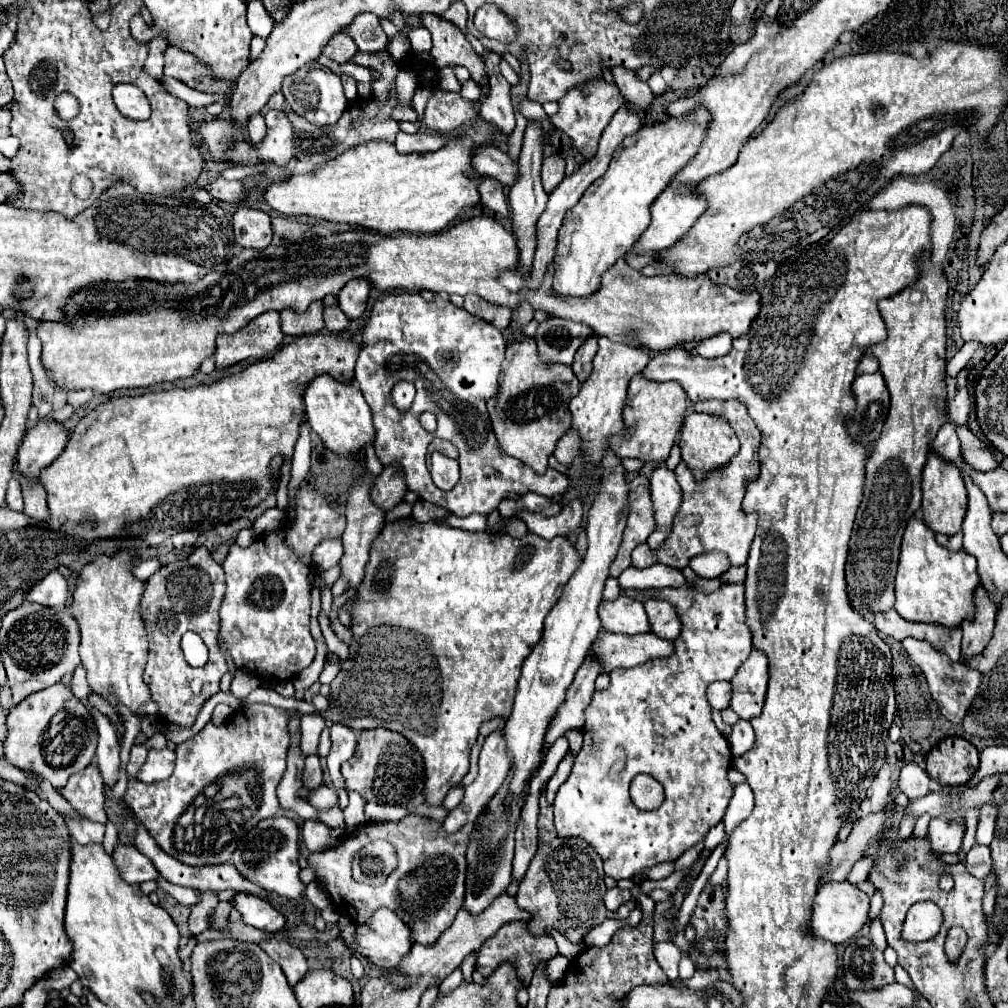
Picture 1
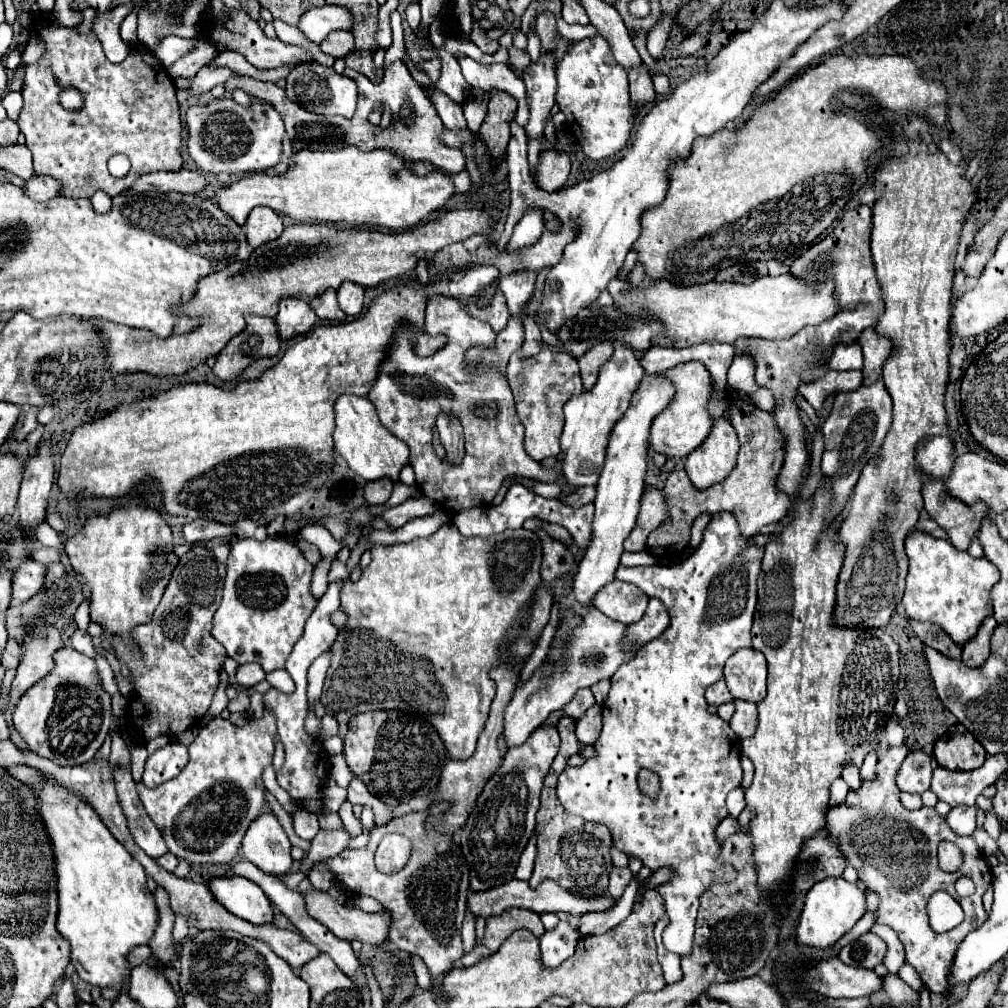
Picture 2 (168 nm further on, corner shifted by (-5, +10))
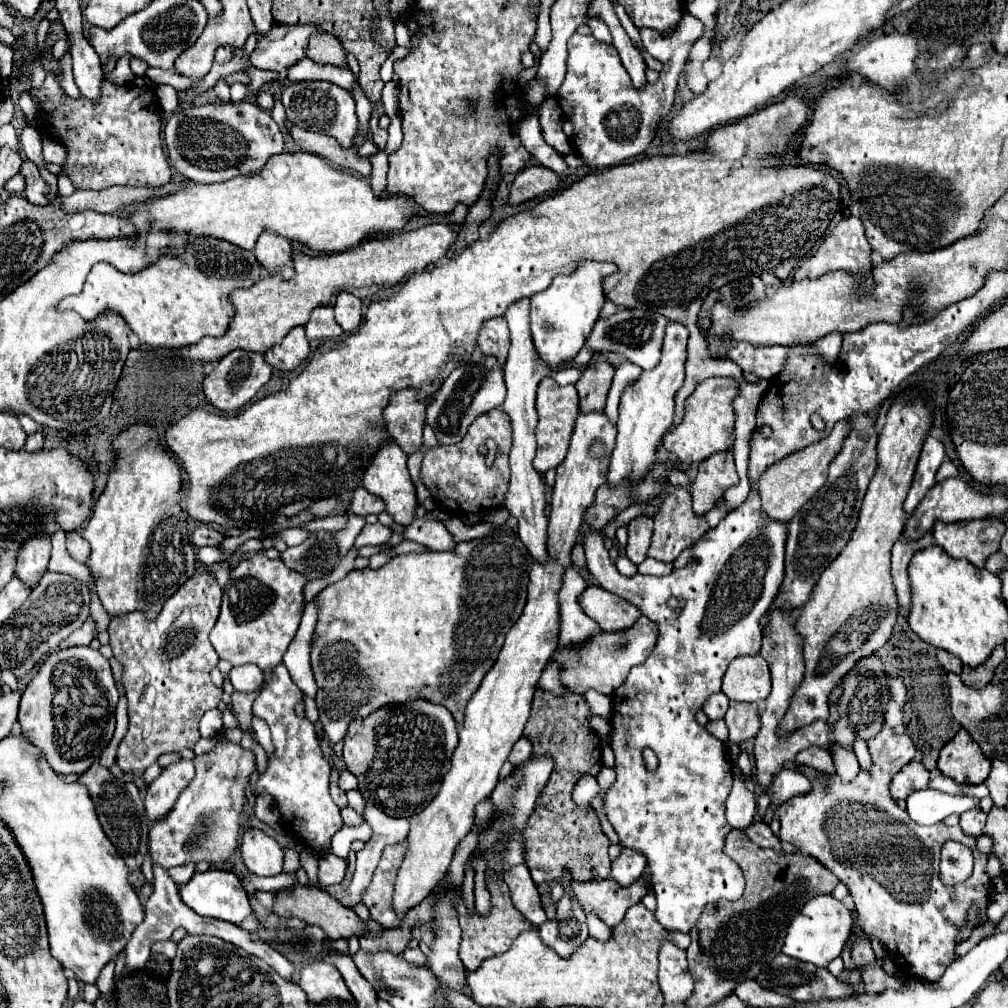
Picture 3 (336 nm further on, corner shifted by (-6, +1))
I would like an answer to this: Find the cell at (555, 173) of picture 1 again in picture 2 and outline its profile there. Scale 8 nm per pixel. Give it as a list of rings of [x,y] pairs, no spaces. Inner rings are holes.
[[[544,149],[538,161],[538,171],[534,171],[534,181],[544,191],[558,191],[570,175],[570,159],[564,151]]]

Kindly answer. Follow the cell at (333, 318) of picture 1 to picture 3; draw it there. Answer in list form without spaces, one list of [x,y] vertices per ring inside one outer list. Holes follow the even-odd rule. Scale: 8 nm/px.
[[[319,306],[319,308],[315,308],[311,312],[309,322],[305,324],[305,334],[307,334],[309,340],[343,336],[343,328],[335,322],[333,306]]]

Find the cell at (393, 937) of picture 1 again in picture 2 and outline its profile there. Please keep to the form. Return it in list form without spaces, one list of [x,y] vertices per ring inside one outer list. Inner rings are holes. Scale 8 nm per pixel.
[[[308,889],[302,893],[306,901],[306,911],[312,919],[324,923],[336,937],[346,939],[346,941],[360,941],[360,943],[372,943],[372,945],[382,945],[388,941],[388,927],[390,927],[390,913],[364,913],[358,907],[348,907],[344,903],[338,903],[332,895],[318,891],[318,889]]]

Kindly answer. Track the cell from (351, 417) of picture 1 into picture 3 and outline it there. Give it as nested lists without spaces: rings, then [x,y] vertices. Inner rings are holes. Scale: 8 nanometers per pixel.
[[[383,440],[381,448],[373,454],[371,462],[365,468],[365,476],[361,482],[371,494],[381,496],[385,500],[387,512],[395,518],[397,524],[409,526],[413,522],[413,514],[417,508],[417,496],[415,496],[415,486],[411,482],[409,470],[407,470],[407,454],[401,450],[401,446],[395,440]]]

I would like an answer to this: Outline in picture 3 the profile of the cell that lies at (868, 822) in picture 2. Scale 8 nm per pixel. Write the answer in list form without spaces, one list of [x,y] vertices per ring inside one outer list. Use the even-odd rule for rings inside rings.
[[[887,726],[867,742],[873,766],[869,772],[859,772],[859,776],[853,782],[841,782],[839,776],[829,776],[825,784],[817,780],[819,772],[813,768],[799,768],[809,780],[811,780],[811,792],[799,798],[791,798],[779,806],[779,820],[781,820],[781,840],[791,842],[801,852],[807,852],[809,856],[815,856],[825,868],[831,868],[835,876],[847,884],[857,910],[857,922],[863,926],[863,930],[881,940],[887,950],[889,958],[897,964],[899,972],[905,976],[915,976],[927,982],[939,980],[945,972],[945,968],[957,958],[957,934],[967,924],[969,908],[977,908],[981,924],[987,922],[987,902],[991,896],[991,878],[985,872],[987,856],[973,850],[975,856],[975,870],[969,880],[957,886],[945,886],[941,884],[937,876],[939,868],[939,852],[941,846],[947,840],[961,842],[969,848],[975,848],[975,838],[961,832],[959,826],[945,826],[943,822],[937,822],[933,826],[921,826],[909,818],[905,810],[897,806],[895,800],[889,798],[889,784],[893,776],[913,760],[915,756],[915,744],[907,734],[895,734]]]

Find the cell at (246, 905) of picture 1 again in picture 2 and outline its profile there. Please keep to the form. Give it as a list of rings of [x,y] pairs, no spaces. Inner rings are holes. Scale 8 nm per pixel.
[[[240,875],[212,877],[208,879],[208,887],[214,899],[218,899],[218,903],[222,903],[222,907],[226,907],[232,915],[254,925],[272,921],[270,901],[254,881]]]

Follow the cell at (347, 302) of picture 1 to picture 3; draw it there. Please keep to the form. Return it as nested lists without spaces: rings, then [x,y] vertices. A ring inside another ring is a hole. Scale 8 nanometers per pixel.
[[[339,292],[335,302],[335,320],[345,332],[353,332],[361,324],[361,300],[351,292]]]

